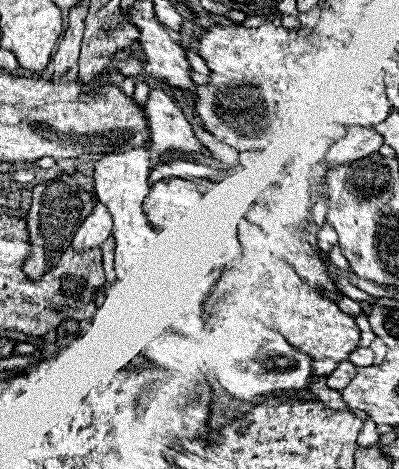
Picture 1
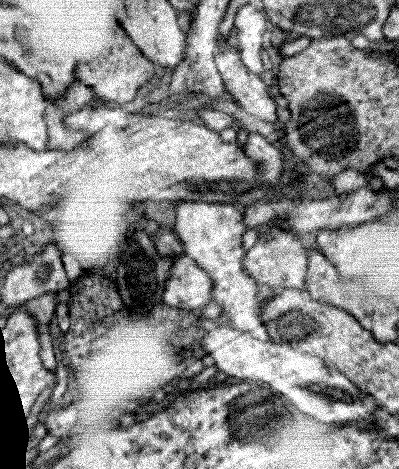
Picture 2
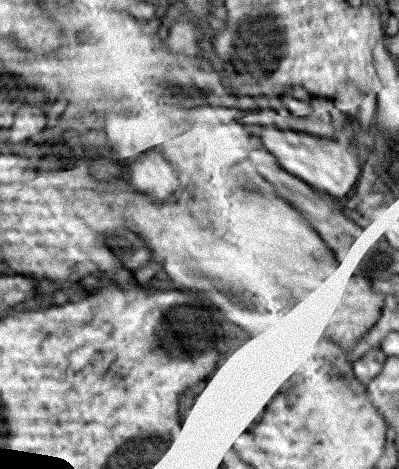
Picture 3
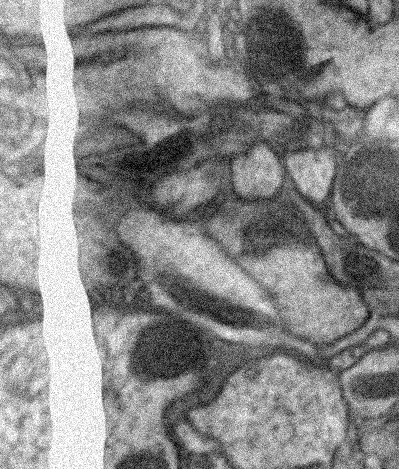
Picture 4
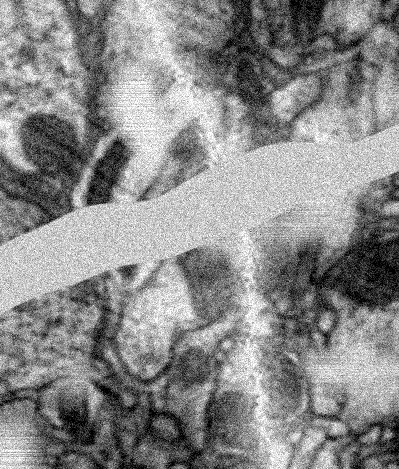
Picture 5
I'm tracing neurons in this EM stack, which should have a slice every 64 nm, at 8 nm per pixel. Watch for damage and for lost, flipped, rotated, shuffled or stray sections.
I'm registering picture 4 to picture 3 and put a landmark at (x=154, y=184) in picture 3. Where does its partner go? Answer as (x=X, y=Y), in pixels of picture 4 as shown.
(x=175, y=200)

